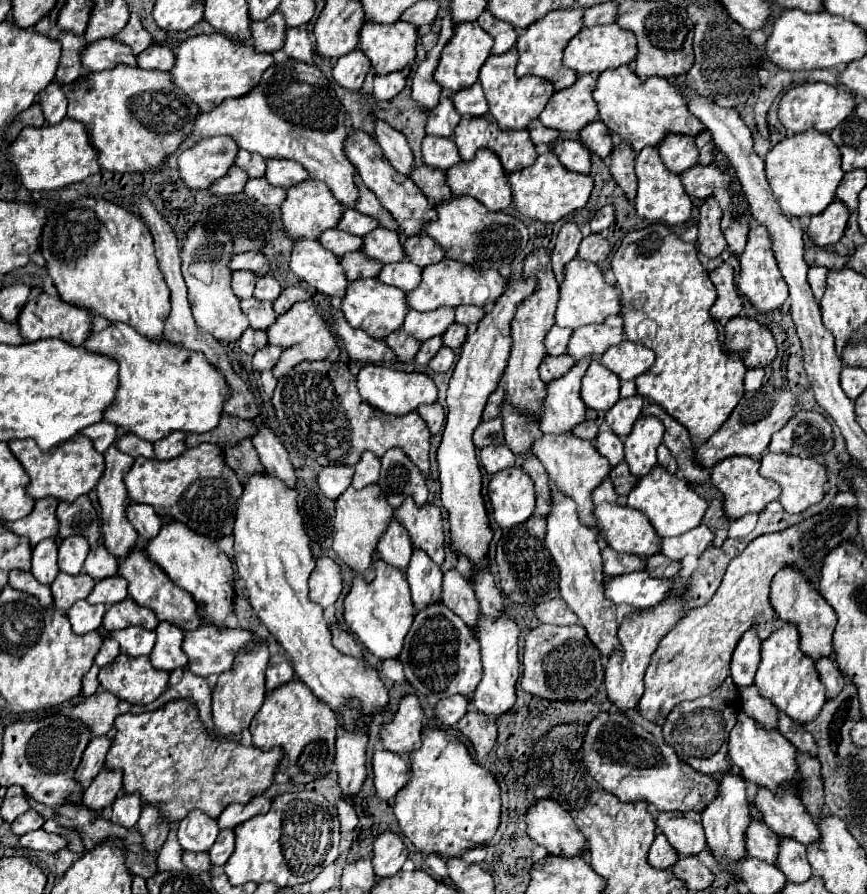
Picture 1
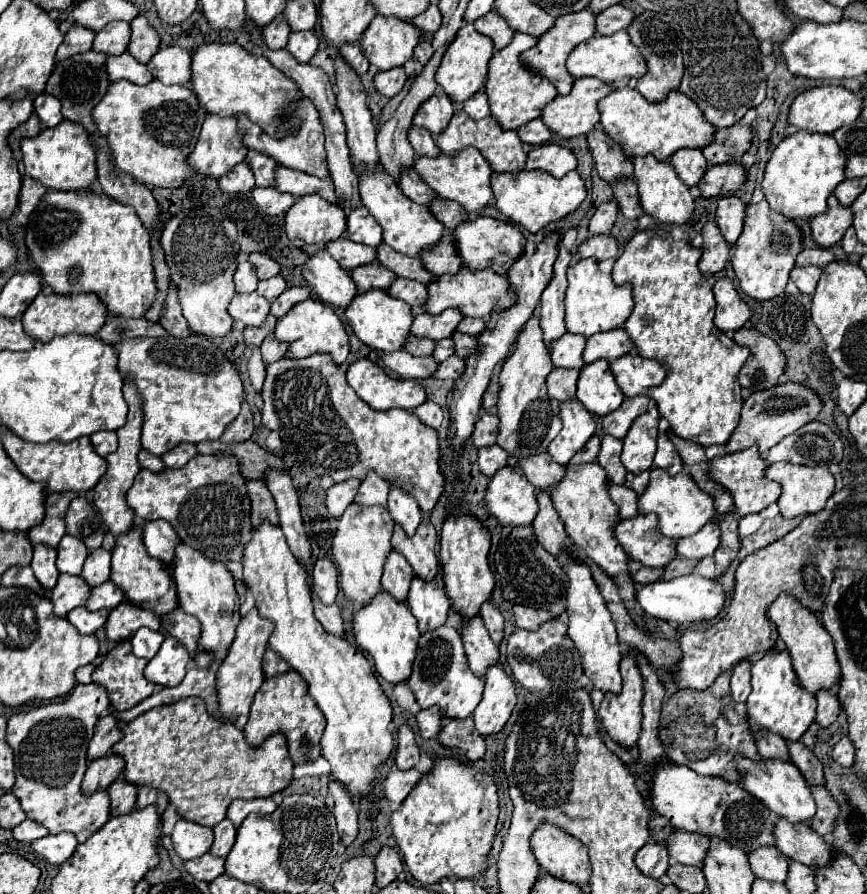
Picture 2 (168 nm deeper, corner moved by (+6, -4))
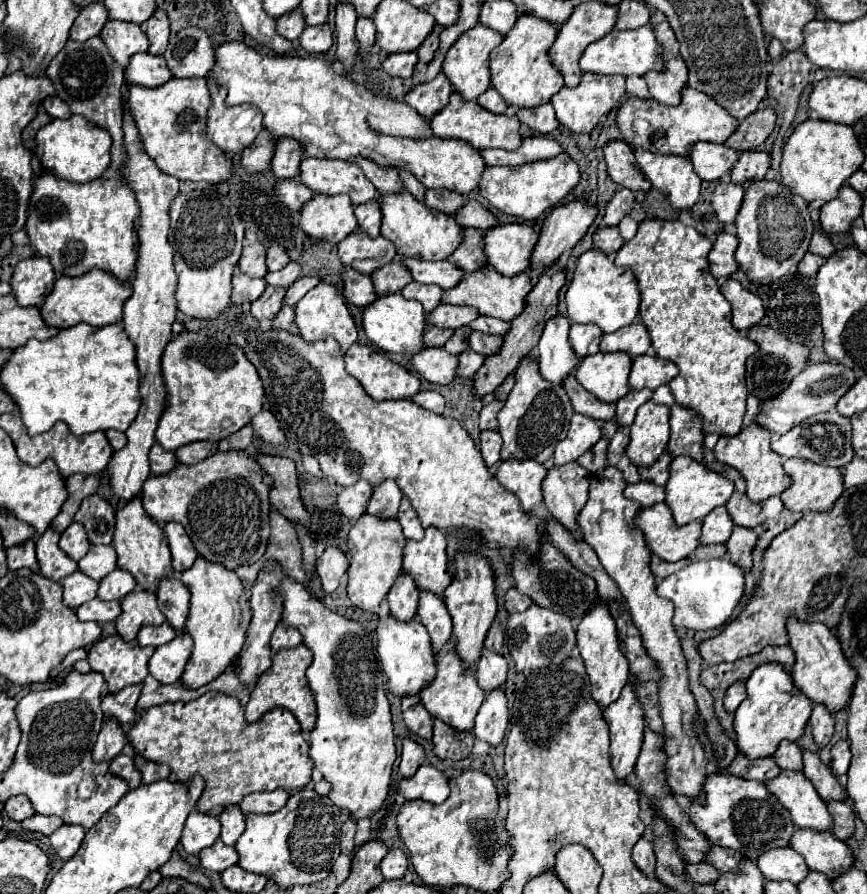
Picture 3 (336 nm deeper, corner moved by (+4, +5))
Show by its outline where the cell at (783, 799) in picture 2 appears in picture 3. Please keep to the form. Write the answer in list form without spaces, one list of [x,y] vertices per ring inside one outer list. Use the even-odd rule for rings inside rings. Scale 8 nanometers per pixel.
[[[781,770],[779,776],[767,780],[765,786],[777,796],[777,800],[781,800],[781,804],[785,804],[785,808],[789,808],[789,814],[799,828],[831,830],[833,822],[827,804],[817,796],[817,790],[803,772]]]

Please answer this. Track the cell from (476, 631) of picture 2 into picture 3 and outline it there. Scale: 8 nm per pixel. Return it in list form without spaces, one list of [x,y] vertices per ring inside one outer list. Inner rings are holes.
[[[483,648],[481,658],[475,666],[475,676],[477,676],[477,682],[481,684],[481,688],[485,692],[491,692],[491,690],[499,688],[505,682],[505,678],[507,678],[507,660],[501,654],[491,652],[489,648]]]

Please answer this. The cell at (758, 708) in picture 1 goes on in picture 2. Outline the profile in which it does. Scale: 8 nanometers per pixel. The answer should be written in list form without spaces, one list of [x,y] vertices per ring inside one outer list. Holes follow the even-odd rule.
[[[759,731],[759,733],[755,735],[755,743],[757,743],[759,755],[761,755],[763,759],[791,761],[791,757],[789,757],[789,751],[787,751],[787,743],[785,743],[785,739],[781,739],[779,735],[773,735],[773,733]]]

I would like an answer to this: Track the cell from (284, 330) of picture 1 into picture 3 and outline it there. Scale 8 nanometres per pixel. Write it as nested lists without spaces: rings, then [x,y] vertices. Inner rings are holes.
[[[319,282],[313,290],[309,290],[307,296],[303,296],[297,306],[295,306],[295,324],[299,328],[299,334],[303,336],[305,342],[313,342],[313,340],[325,340],[329,336],[333,336],[339,346],[341,352],[347,352],[351,348],[351,344],[355,344],[357,340],[357,328],[353,322],[353,316],[347,308],[347,302],[343,298],[343,294],[325,282]]]

